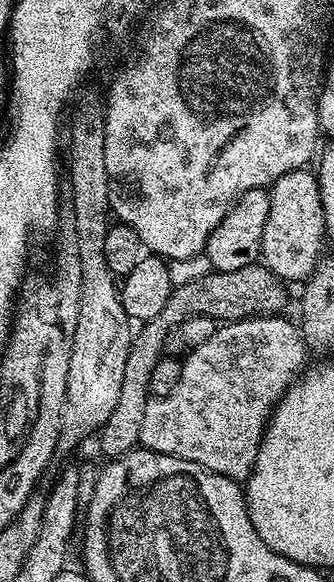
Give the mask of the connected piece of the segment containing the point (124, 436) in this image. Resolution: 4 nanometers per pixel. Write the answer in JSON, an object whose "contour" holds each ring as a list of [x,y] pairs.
{"contour":[[[251,263],[238,270],[213,270],[206,277],[200,277],[192,282],[185,280],[181,283],[182,285],[177,284],[173,288],[165,308],[157,316],[145,320],[141,324],[142,329],[139,328],[133,334],[130,353],[127,354],[123,370],[118,402],[114,405],[110,417],[100,428],[96,439],[101,451],[106,455],[105,458],[113,459],[124,455],[139,444],[143,415],[146,413],[146,405],[152,398],[149,389],[151,372],[164,357],[166,337],[175,332],[182,321],[192,315],[204,315],[224,323],[236,322],[257,315],[281,314],[288,303],[285,284],[262,263]]]}

